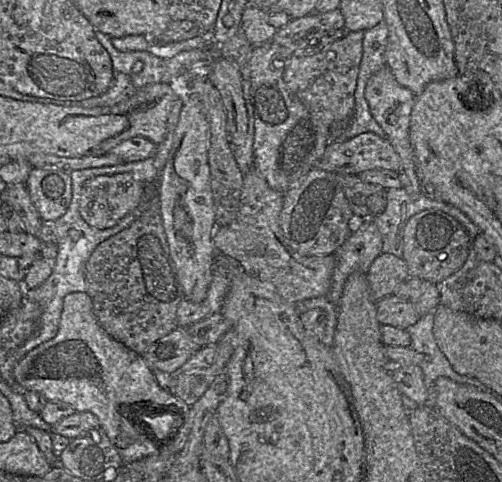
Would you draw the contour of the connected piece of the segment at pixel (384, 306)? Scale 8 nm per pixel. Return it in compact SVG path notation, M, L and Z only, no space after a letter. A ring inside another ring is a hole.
M394 294L376 302L376 316L381 325L404 330L417 323L420 318L410 301L402 301Z

